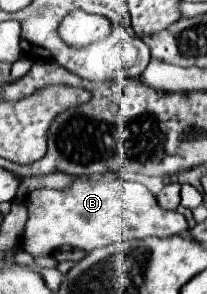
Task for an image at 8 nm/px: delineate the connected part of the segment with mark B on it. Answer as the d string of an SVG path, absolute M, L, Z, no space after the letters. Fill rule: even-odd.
M111 174L101 176L101 180L75 180L67 190L43 188L27 195L19 196L18 188L16 200L23 203L24 198L29 210L21 248L31 256L51 256L61 246L73 246L91 252L113 242L147 236L173 236L189 230L185 216L163 210L143 184L119 180Z

